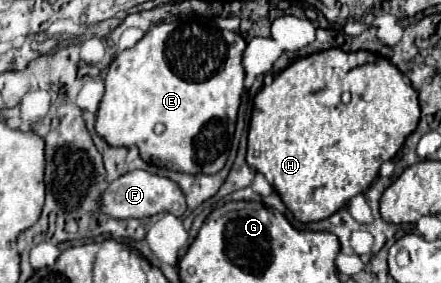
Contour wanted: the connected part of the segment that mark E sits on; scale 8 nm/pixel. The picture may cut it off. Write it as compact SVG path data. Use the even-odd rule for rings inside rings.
M195 16L151 26L133 48L119 52L111 62L105 74L105 96L97 112L97 134L103 136L109 146L137 146L139 152L143 152L141 158L151 164L155 162L155 166L187 174L219 172L229 156L243 92L243 50L245 40L241 34L221 30L213 22ZM157 122L165 124L165 132L159 136L153 132Z

